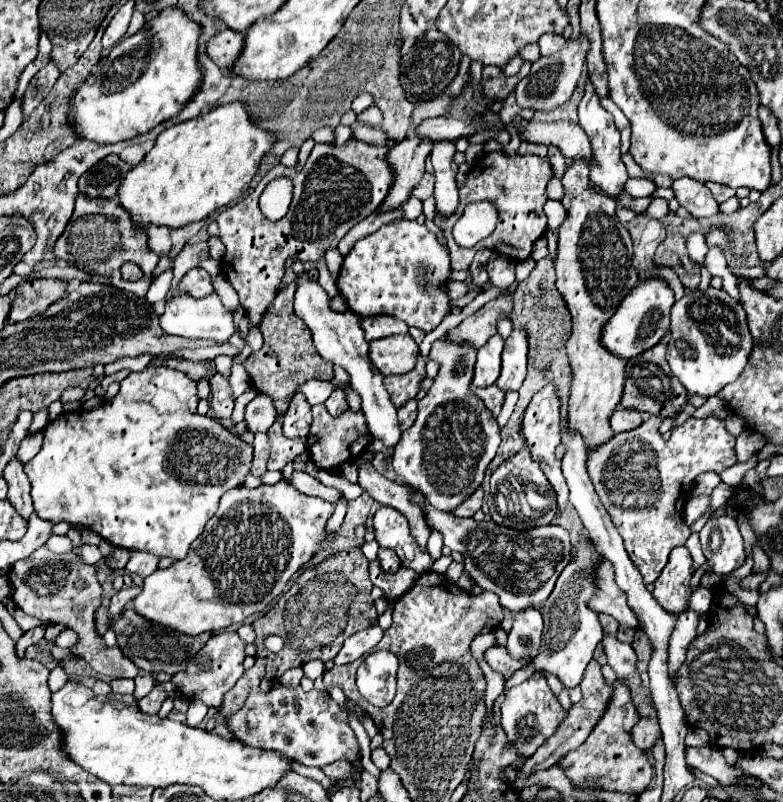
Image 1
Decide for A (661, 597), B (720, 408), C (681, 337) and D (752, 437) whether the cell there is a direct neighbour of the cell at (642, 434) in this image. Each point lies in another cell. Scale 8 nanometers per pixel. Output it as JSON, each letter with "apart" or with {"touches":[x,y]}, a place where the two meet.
{"A":{"touches":[667,560]},"B":{"touches":[708,417]},"C":"apart","D":{"touches":[735,450]}}

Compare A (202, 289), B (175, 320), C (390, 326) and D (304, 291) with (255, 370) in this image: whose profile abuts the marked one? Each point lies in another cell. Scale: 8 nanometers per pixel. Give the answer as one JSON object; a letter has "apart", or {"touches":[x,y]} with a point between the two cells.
{"A":"apart","B":"apart","C":"apart","D":{"touches":[307,327]}}

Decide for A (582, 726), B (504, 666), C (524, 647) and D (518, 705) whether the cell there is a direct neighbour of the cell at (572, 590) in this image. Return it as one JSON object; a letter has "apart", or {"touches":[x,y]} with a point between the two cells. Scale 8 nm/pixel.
{"A":{"touches":[584,672]},"B":{"touches":[520,668]},"C":{"touches":[541,634]},"D":{"touches":[523,680]}}

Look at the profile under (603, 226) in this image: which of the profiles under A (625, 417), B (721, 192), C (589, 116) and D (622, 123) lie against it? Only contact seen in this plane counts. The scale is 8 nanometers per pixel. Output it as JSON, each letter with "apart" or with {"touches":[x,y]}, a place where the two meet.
{"A":{"touches":[610,417]},"B":"apart","C":{"touches":[589,172]},"D":"apart"}

